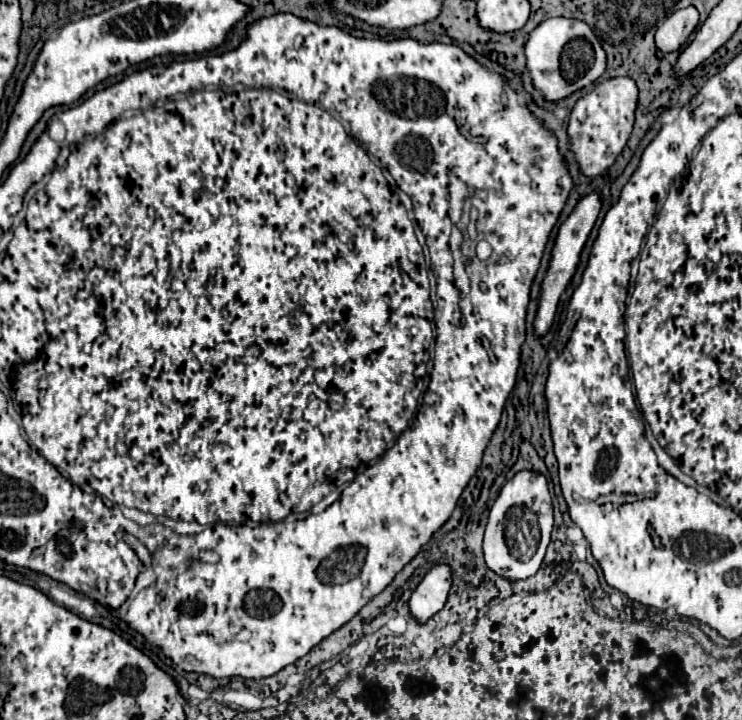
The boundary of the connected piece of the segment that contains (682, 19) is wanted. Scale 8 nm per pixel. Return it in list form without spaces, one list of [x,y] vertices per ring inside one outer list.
[[[687,6],[673,12],[667,20],[669,22],[663,22],[655,34],[655,44],[661,52],[673,52],[685,44],[689,34],[699,24],[699,12],[695,6]]]

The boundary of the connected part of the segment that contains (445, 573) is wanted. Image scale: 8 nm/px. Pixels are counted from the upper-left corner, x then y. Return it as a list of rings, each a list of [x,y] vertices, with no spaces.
[[[435,564],[421,584],[415,588],[409,610],[417,618],[417,622],[427,622],[431,616],[435,616],[439,610],[443,610],[447,602],[447,594],[453,584],[453,570],[447,564]]]

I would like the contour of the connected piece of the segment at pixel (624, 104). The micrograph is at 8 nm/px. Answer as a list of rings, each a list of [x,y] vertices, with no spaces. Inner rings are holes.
[[[609,78],[599,82],[589,94],[577,100],[569,118],[571,150],[585,176],[599,176],[613,166],[617,156],[627,146],[637,108],[637,84],[631,78]]]

